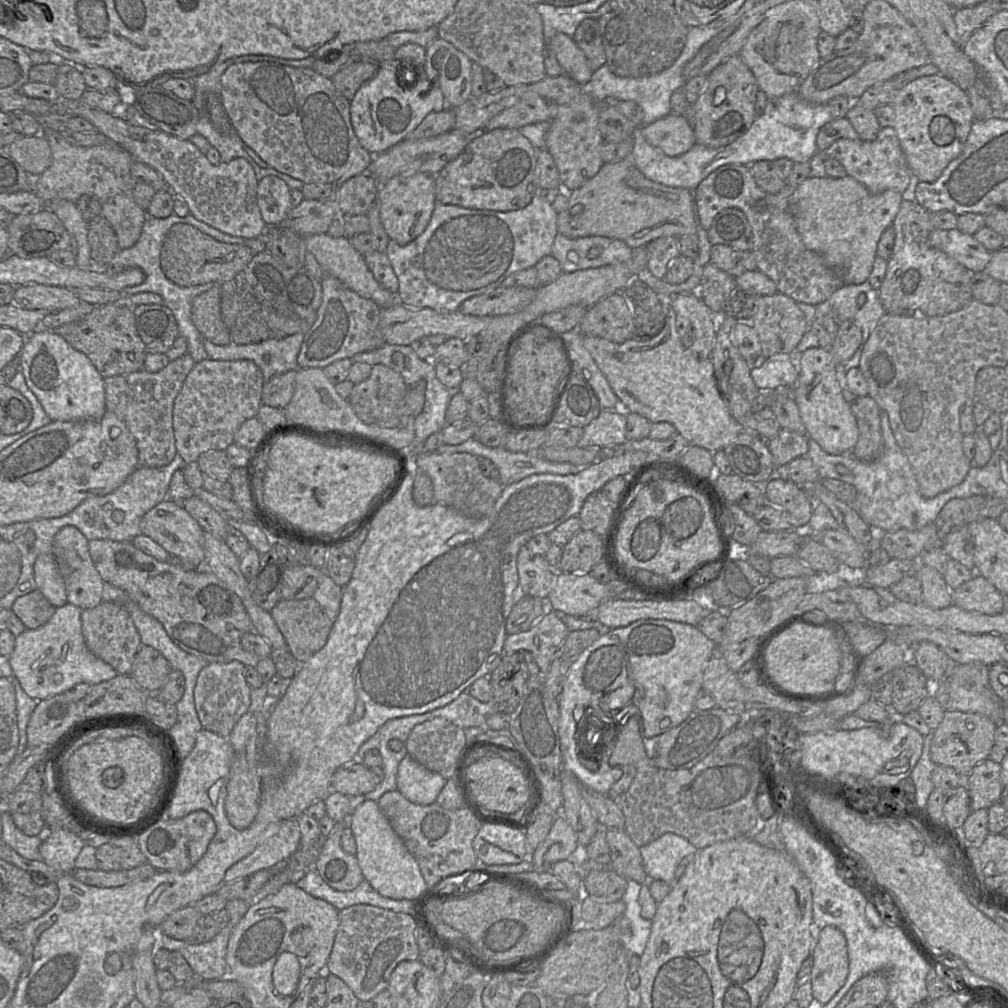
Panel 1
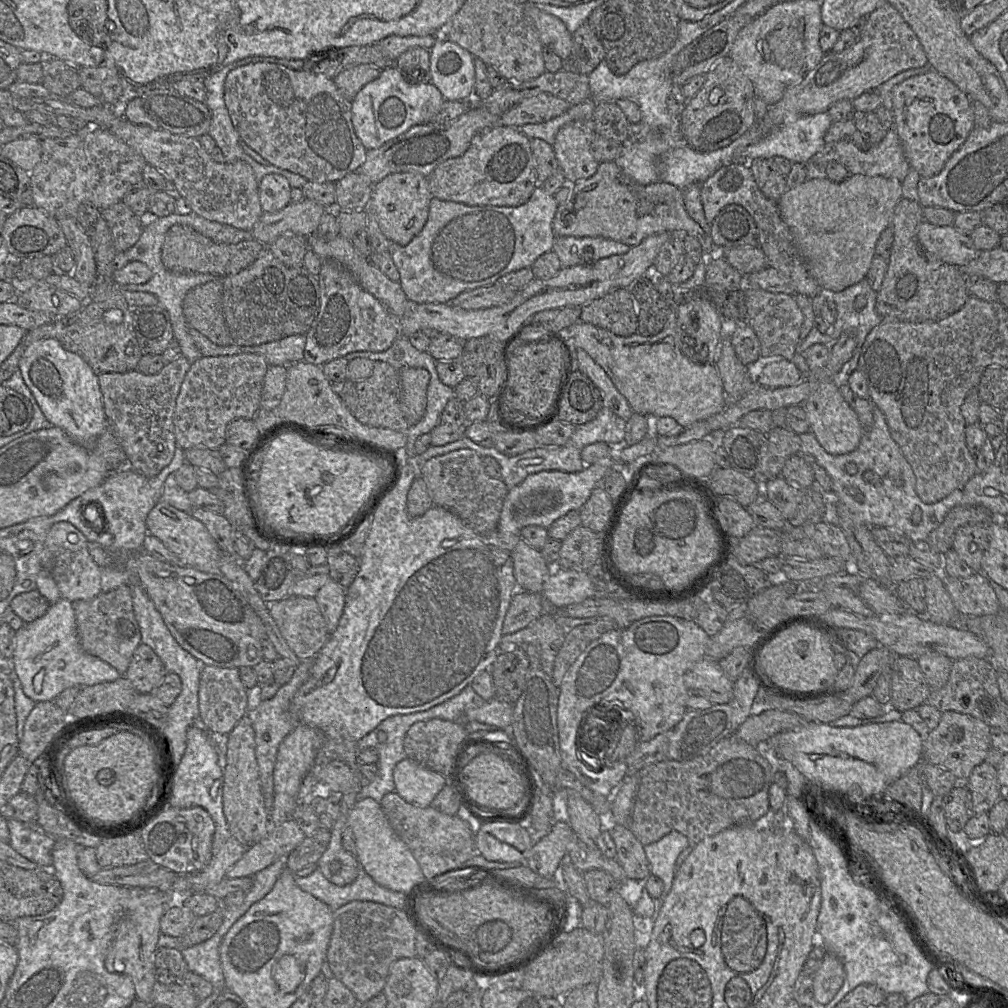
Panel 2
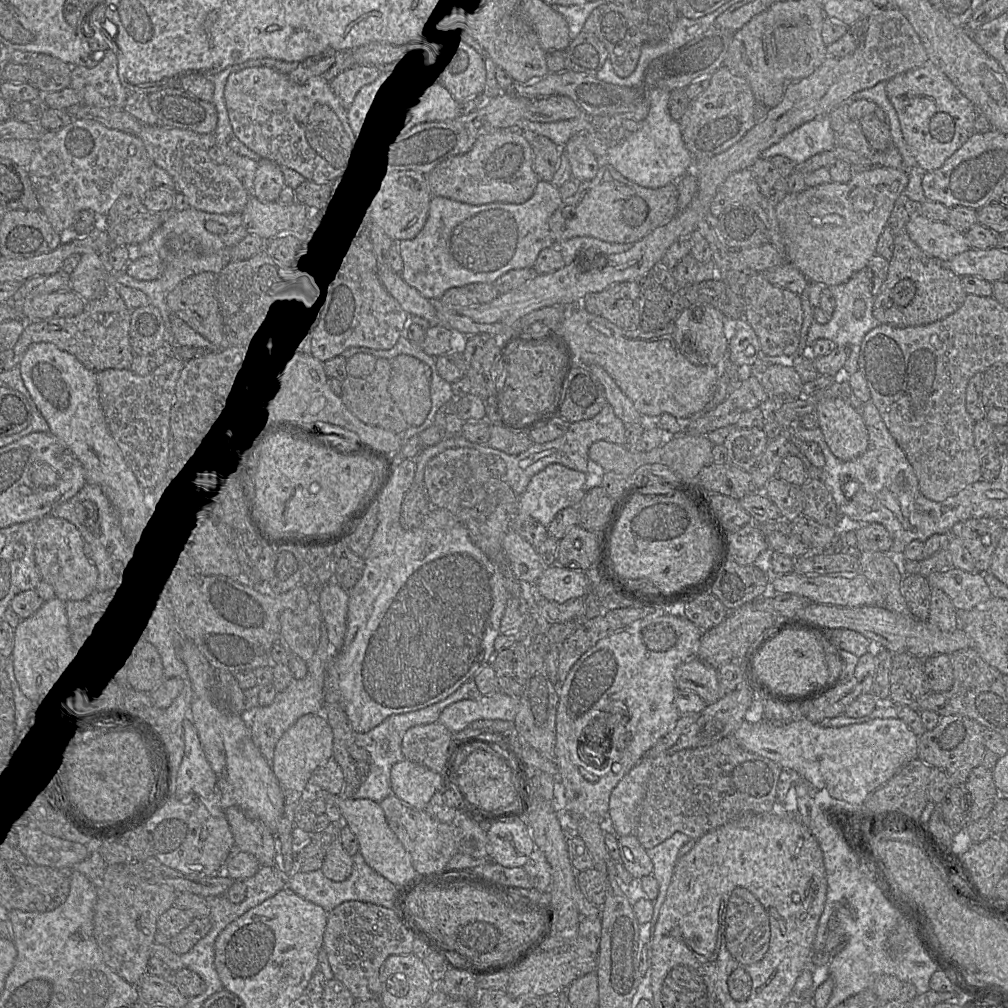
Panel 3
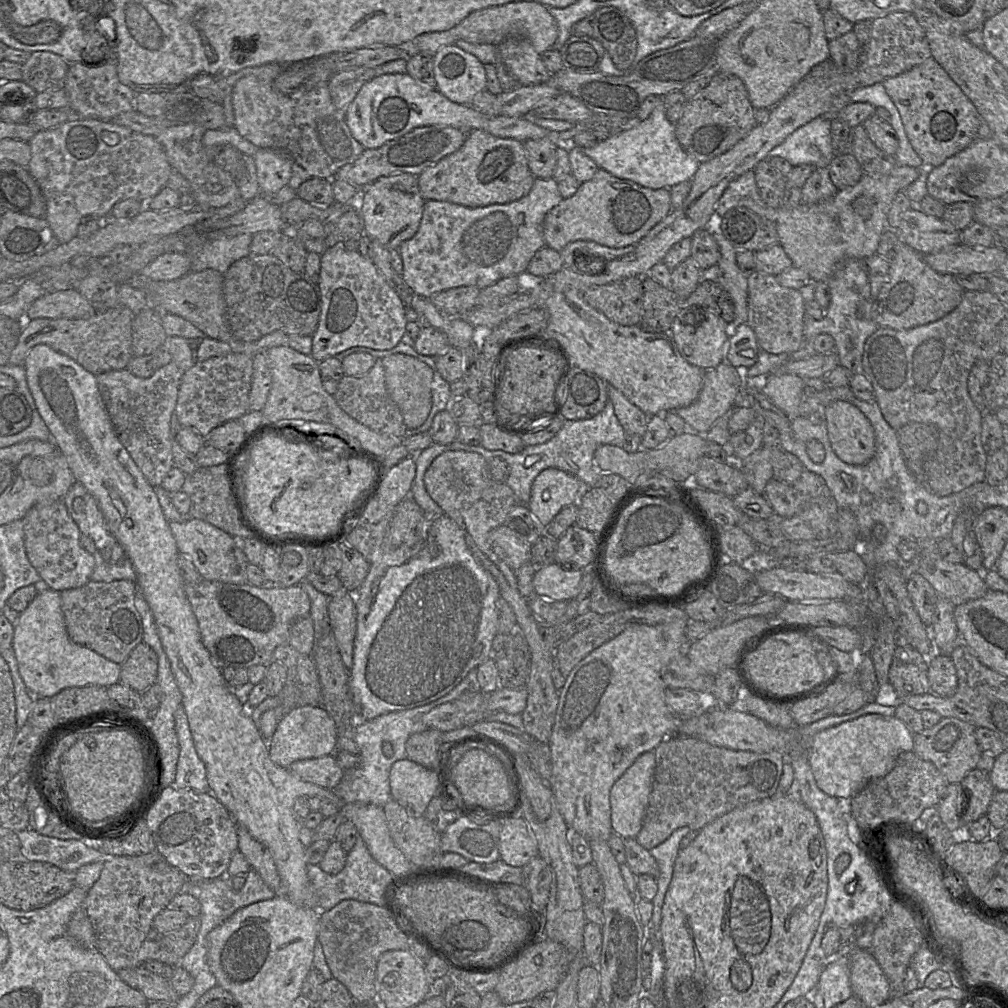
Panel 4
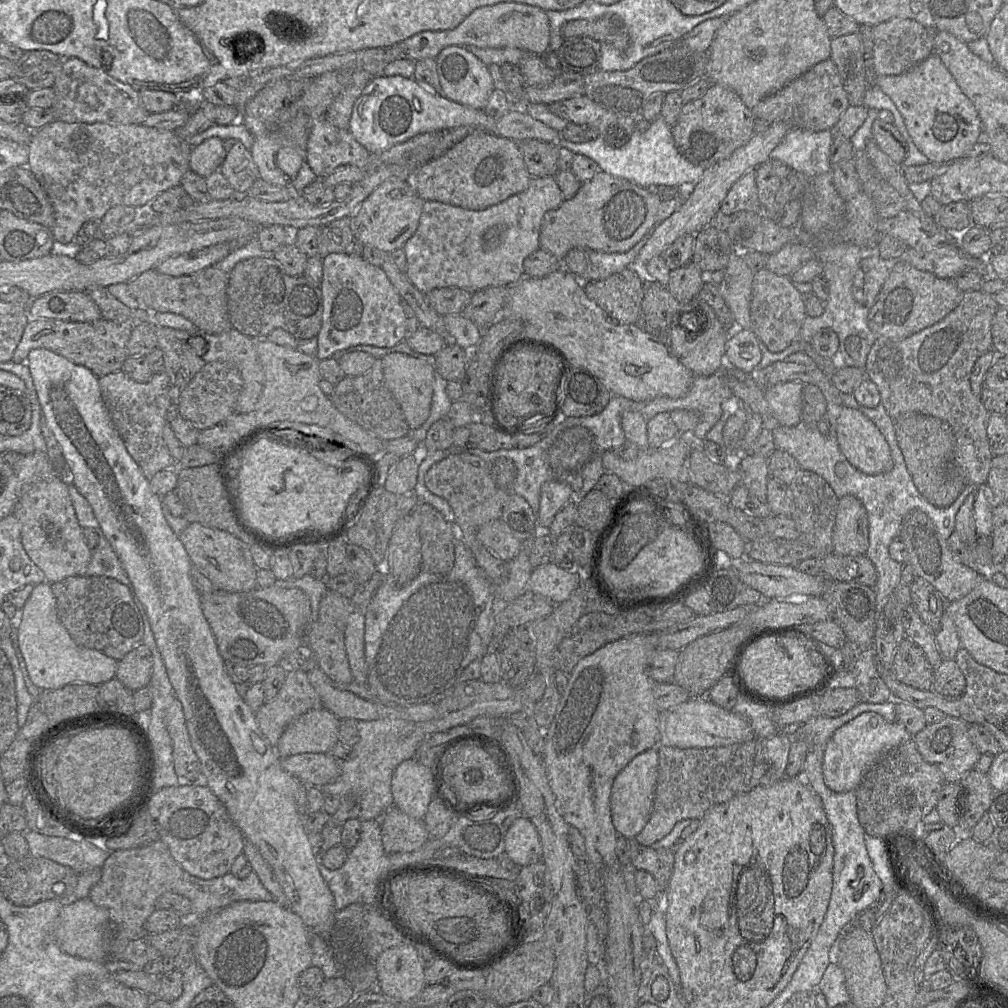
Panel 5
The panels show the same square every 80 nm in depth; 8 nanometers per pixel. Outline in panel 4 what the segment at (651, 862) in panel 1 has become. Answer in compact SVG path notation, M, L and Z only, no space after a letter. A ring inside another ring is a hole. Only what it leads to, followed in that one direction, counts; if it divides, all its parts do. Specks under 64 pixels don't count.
M688 827L678 828L663 843L649 850L650 854L655 858L660 870L659 877L657 878L658 891L652 900L653 915L650 922L647 924L650 930L651 941L654 939L654 935L658 939L661 939L660 926L662 906L672 880L680 842L689 832L690 828Z

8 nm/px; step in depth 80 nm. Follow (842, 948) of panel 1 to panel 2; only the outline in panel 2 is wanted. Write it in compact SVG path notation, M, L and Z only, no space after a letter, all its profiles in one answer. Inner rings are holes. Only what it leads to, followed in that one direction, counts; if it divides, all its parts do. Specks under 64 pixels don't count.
M826 953L820 968L813 975L815 1001L827 1005L842 987L844 979L842 962L835 955Z

